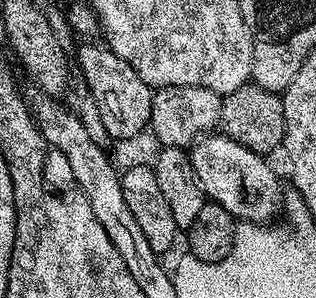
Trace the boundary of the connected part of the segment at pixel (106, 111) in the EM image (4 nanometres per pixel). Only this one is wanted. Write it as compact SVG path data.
M84 43L78 51L78 65L84 77L83 84L91 91L102 116L103 127L107 131L109 140L119 142L137 135L151 124L152 94L141 76L134 71L130 63L126 63L121 56L115 55L112 49L101 45L96 47Z

